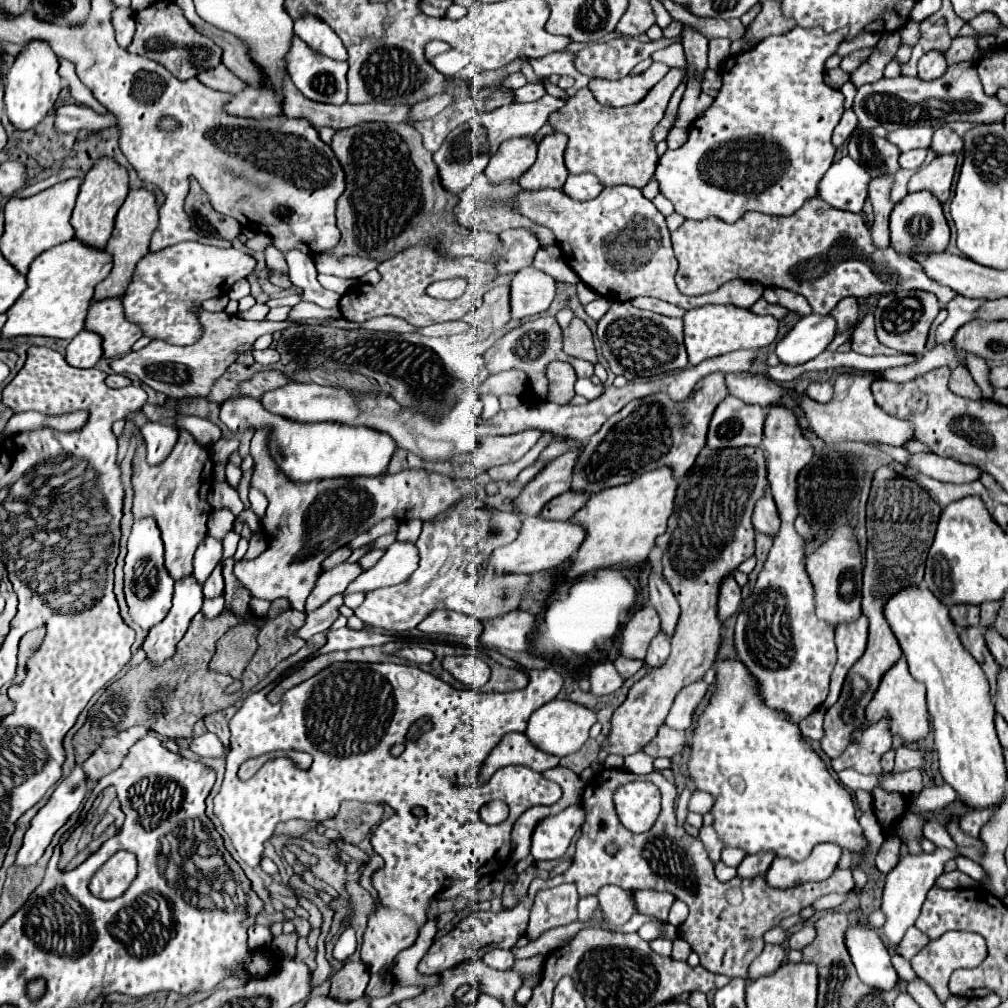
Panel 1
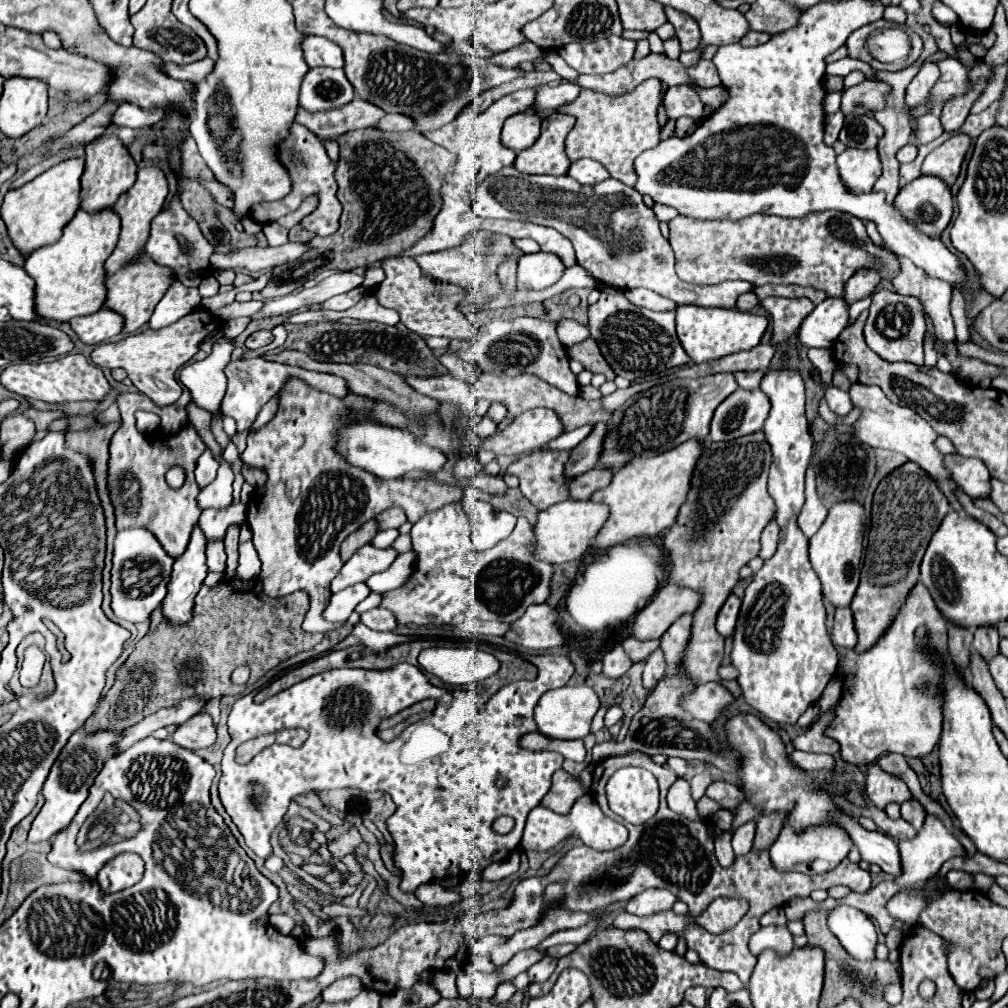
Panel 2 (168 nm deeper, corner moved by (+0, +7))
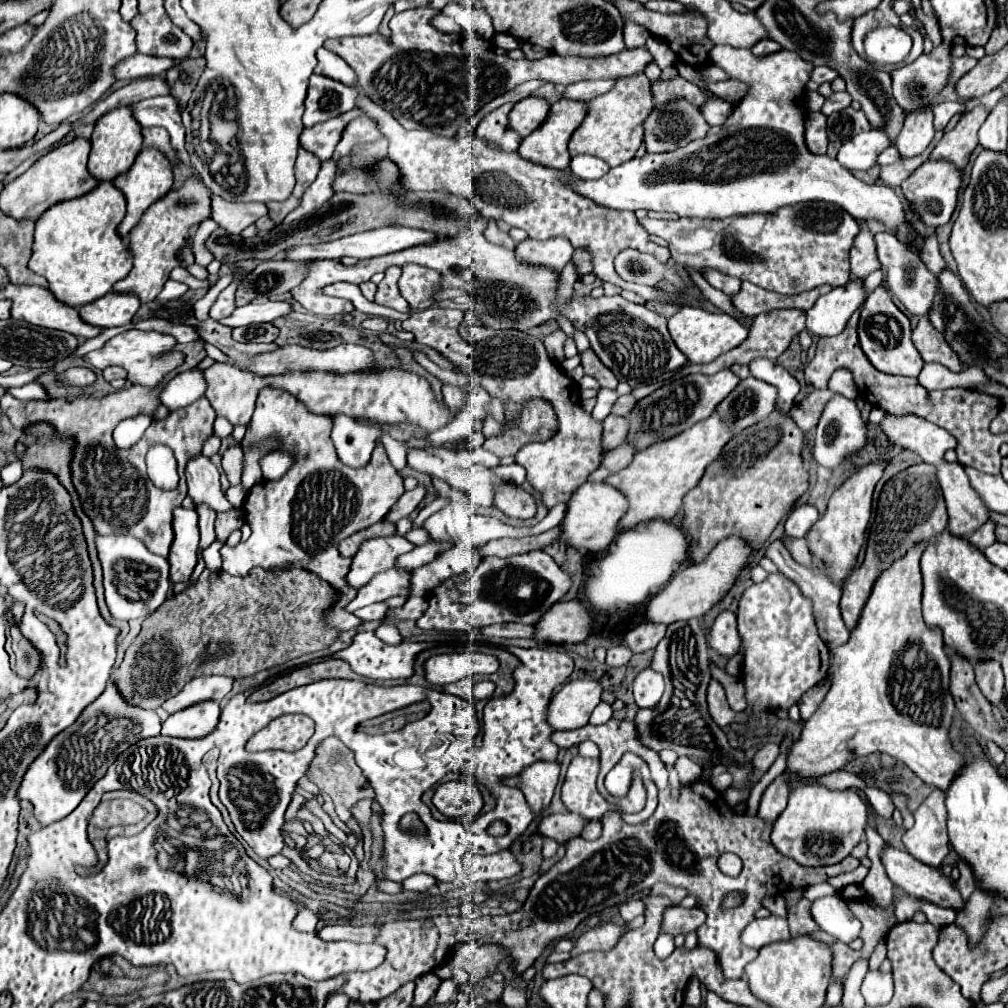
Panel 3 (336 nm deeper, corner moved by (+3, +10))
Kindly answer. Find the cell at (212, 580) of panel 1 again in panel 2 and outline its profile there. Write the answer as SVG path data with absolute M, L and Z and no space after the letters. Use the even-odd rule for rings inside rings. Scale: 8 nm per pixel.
M210 542L206 546L206 564L208 564L208 572L224 572L226 552L222 542Z

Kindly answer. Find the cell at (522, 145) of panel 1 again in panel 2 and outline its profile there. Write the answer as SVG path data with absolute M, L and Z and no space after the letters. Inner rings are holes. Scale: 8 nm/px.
M532 110L510 116L502 128L502 144L512 148L516 154L526 150L540 136L540 122L542 118Z

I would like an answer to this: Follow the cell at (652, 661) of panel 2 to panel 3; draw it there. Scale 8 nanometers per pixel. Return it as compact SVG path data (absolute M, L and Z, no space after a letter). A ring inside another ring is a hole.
M645 669L633 681L633 695L639 709L655 707L663 695L663 679L657 671Z

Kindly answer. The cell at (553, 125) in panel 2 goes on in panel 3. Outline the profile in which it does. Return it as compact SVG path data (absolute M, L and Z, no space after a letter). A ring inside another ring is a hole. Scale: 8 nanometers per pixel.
M559 99L557 103L551 105L551 111L545 119L545 123L541 123L531 135L527 135L523 141L521 141L521 147L519 147L519 155L527 161L533 161L533 163L539 163L539 165L557 165L557 169L567 169L569 167L569 151L567 151L567 143L573 135L573 131L577 129L577 125L583 123L587 115L587 103L585 101L573 101L573 99Z

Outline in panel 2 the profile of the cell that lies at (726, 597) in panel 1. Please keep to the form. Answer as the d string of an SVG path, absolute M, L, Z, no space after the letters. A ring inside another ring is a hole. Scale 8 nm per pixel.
M732 592L728 596L728 600L724 602L724 606L718 612L718 620L716 620L716 630L726 638L734 634L734 626L736 626L736 618L738 618L738 610L740 610L740 598Z

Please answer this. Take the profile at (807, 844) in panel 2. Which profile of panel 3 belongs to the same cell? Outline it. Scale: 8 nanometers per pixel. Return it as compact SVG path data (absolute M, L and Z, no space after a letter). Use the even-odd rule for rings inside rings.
M811 781L791 791L789 805L773 823L771 841L783 855L795 859L799 865L835 865L845 859L865 837L867 815L867 803L859 797L859 793L833 791Z

